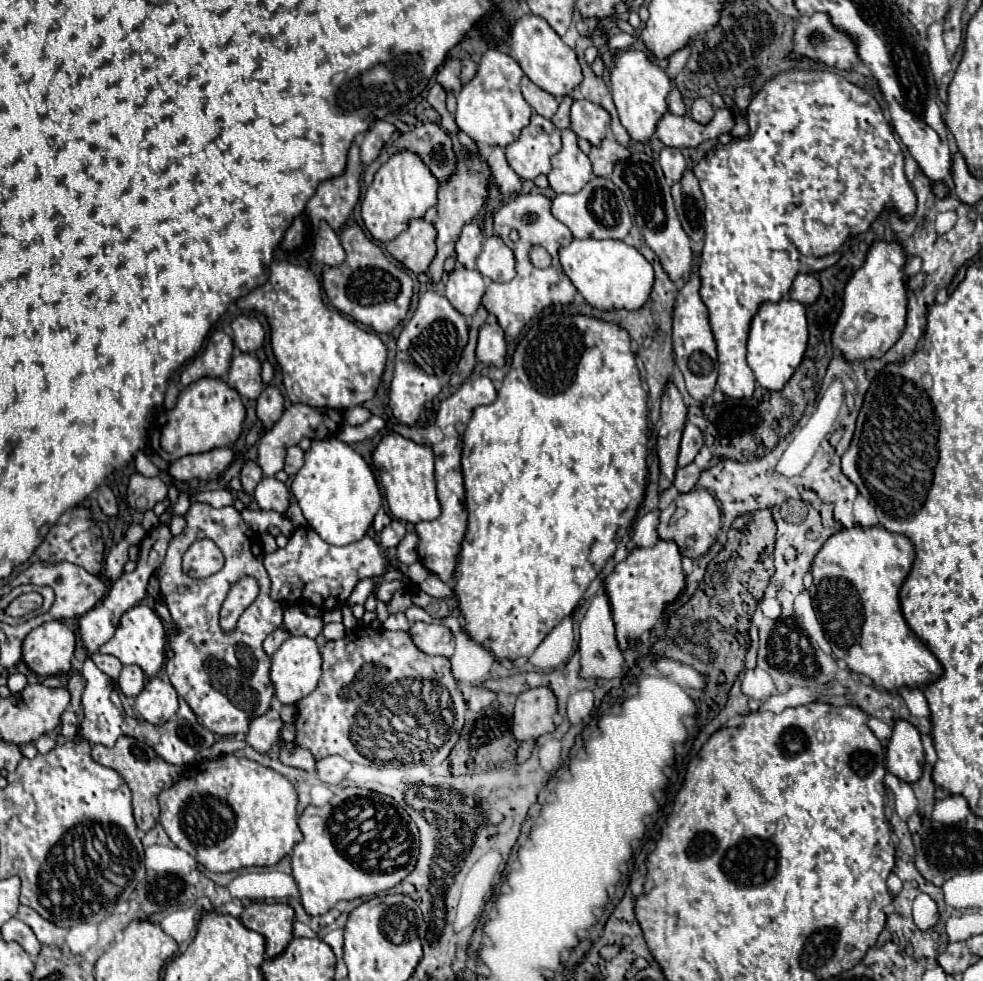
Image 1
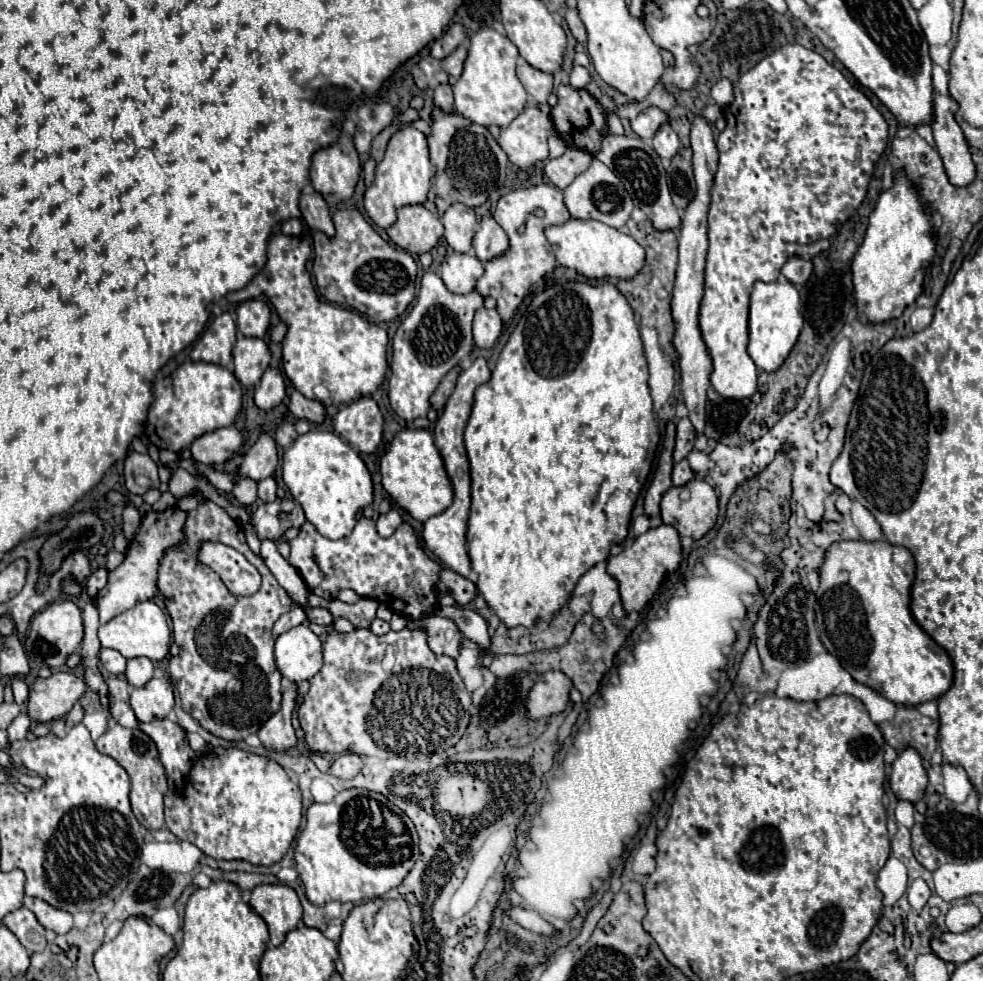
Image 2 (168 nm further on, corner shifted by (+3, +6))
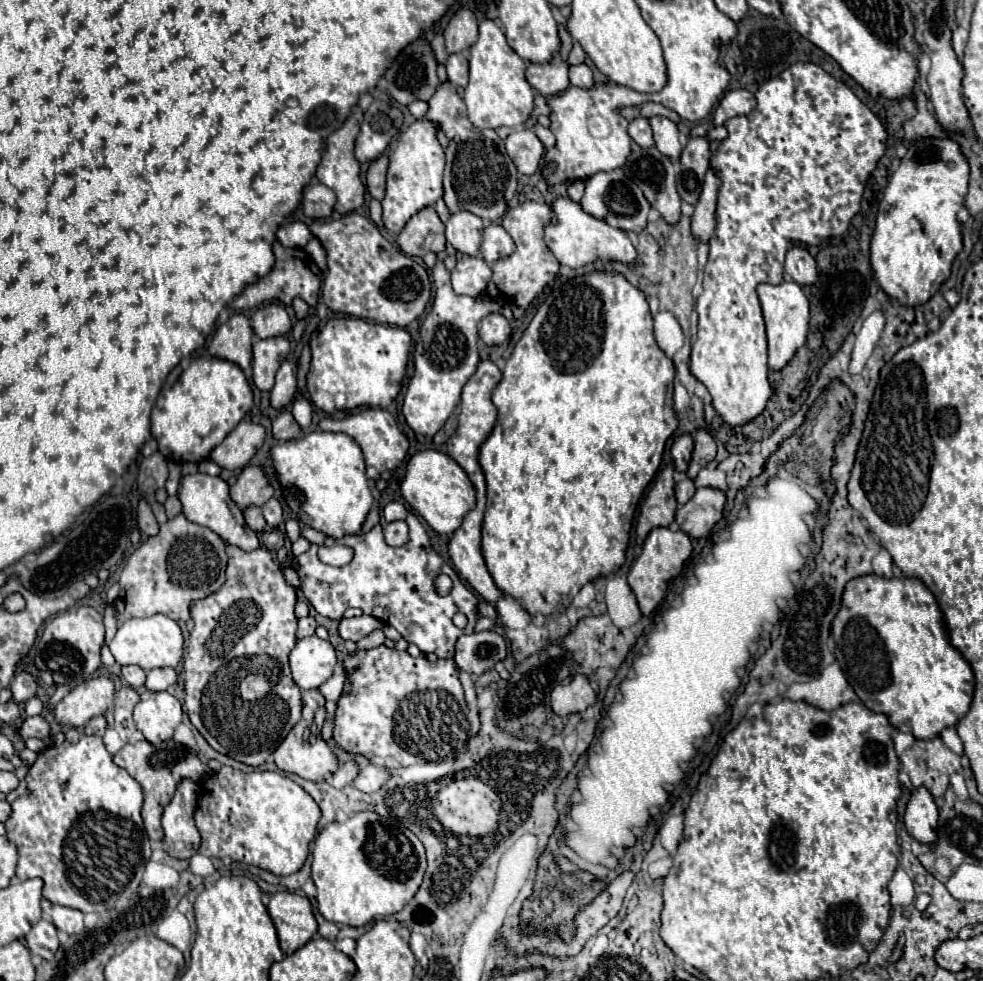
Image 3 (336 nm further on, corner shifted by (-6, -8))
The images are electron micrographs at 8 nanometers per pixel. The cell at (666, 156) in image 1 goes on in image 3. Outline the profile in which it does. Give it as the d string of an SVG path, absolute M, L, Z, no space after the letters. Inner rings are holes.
M651 116L649 124L651 124L651 130L653 130L653 138L655 138L657 150L661 154L669 156L671 160L677 160L679 154L681 154L681 150L683 150L681 140L679 140L677 124L671 122L665 116Z

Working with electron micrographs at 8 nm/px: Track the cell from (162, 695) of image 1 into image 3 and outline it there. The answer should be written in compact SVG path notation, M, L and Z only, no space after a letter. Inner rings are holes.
M149 692L147 700L141 700L133 712L137 730L151 744L169 740L181 722L181 702L169 692Z

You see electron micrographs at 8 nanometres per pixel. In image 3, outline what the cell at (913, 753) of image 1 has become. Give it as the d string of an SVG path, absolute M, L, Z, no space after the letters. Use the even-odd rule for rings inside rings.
M917 788L907 804L905 828L917 842L933 848L937 842L937 820L939 812L931 794L923 788Z

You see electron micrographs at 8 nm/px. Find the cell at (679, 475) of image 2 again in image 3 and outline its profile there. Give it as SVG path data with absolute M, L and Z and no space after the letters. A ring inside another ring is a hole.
M683 478L683 480L679 480L679 482L675 484L675 498L677 498L677 504L679 504L679 506L683 506L685 502L689 502L689 500L693 498L693 494L695 494L695 484L693 484L693 480Z

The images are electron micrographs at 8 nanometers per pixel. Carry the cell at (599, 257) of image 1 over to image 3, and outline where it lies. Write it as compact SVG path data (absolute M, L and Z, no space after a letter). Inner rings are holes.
M569 196L555 198L553 204L551 204L551 210L553 210L557 222L545 226L545 244L555 254L559 264L569 266L569 268L581 268L585 264L591 264L591 262L603 260L603 258L621 260L625 264L635 262L637 250L633 248L625 230L609 226L607 222L603 222L599 218L593 218L591 214L587 214L581 208L579 202L571 200Z

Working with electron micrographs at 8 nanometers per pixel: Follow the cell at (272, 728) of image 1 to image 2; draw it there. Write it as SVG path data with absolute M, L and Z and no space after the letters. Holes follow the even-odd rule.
M290 684L282 696L278 712L274 712L266 724L258 730L258 738L268 750L288 750L296 744L294 728L290 724L290 712L294 710L296 684Z

